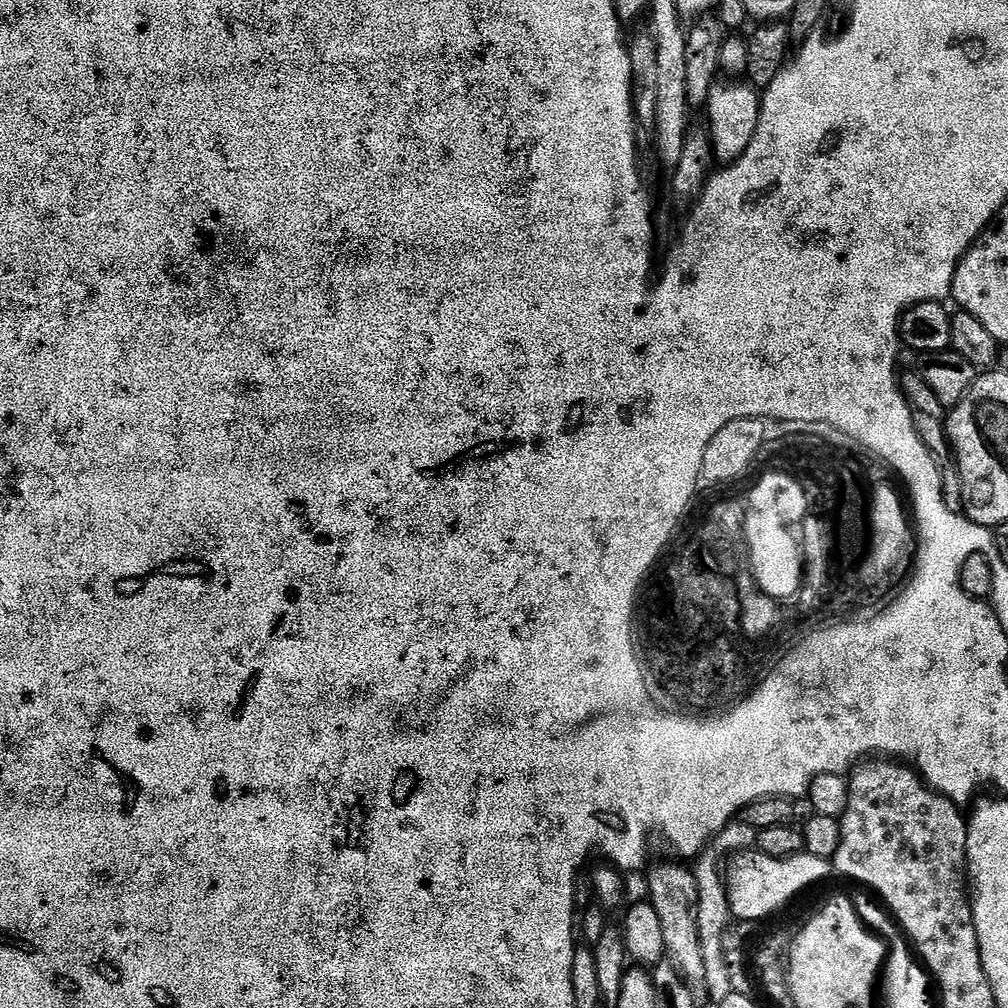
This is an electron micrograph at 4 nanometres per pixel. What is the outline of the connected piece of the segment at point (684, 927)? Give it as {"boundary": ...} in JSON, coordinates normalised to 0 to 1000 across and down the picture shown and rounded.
{"boundary":[[[655,857],[649,861],[642,866],[641,893],[649,899],[657,915],[657,931],[661,931],[660,945],[688,982],[697,981],[701,974],[700,955],[696,948],[696,931],[693,929],[692,875],[688,862],[683,859],[678,861],[675,857]]]}

